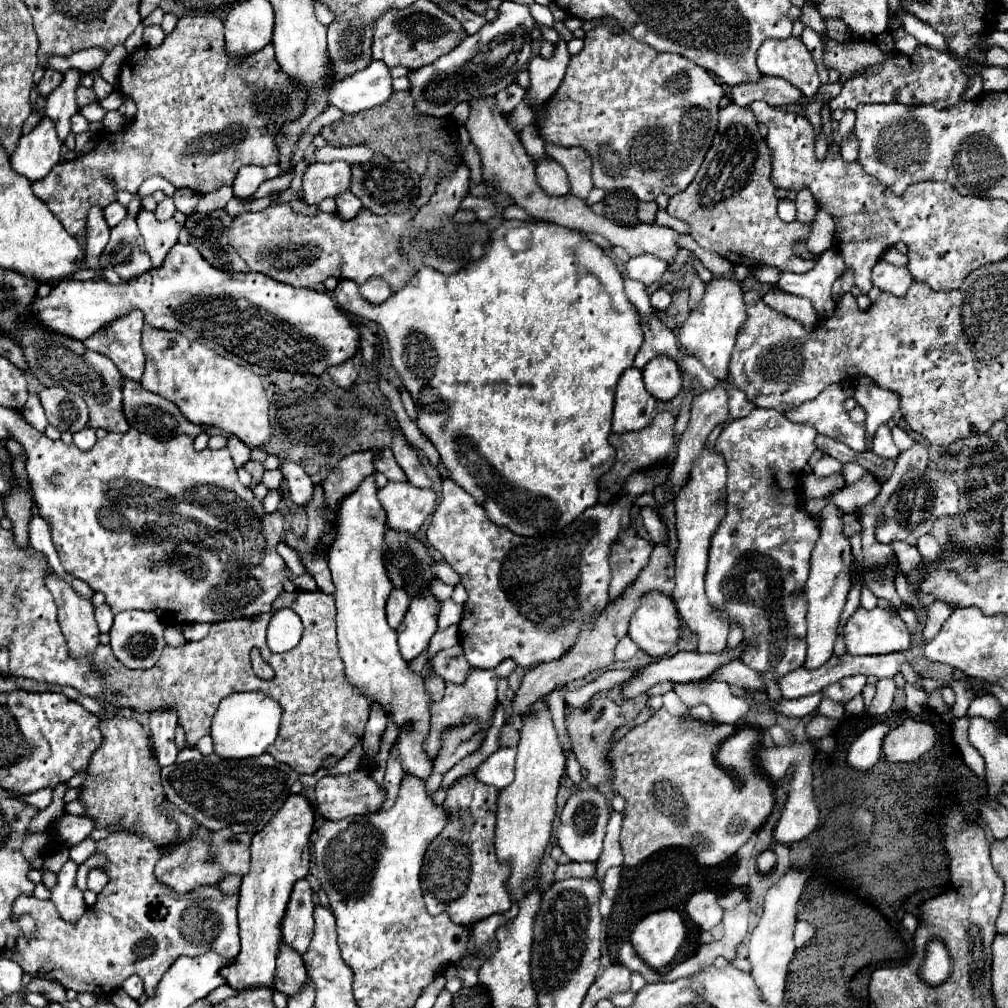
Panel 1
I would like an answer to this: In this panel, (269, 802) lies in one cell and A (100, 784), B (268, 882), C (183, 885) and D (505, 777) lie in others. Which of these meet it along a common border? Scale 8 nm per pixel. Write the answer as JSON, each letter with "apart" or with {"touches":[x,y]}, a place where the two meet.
{"A":{"touches":[161,783]},"B":{"touches":[271,817]},"C":{"touches":[232,830]},"D":"apart"}

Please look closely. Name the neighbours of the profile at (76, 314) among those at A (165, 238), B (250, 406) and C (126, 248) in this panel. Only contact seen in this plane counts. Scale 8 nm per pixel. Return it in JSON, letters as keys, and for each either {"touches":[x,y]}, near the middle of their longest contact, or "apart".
{"A":{"touches":[166,255]},"B":{"touches":[171,330]},"C":{"touches":[140,275]}}

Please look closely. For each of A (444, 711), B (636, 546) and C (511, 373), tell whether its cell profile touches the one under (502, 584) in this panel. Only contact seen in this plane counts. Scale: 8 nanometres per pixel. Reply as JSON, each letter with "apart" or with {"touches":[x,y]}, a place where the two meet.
{"A":{"touches":[483,667]},"B":{"touches":[608,562]},"C":{"touches":[505,525]}}

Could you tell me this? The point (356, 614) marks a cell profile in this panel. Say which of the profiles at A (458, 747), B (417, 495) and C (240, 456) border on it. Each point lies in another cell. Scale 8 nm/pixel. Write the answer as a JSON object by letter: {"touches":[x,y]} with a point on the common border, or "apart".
{"A":{"touches":[431,771]},"B":{"touches":[383,508]},"C":"apart"}

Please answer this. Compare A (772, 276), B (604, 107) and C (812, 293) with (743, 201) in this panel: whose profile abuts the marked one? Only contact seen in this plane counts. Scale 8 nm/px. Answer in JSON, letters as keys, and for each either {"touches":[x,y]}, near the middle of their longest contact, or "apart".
{"A":{"touches":[770,266]},"B":{"touches":[703,158]},"C":{"touches":[800,273]}}

